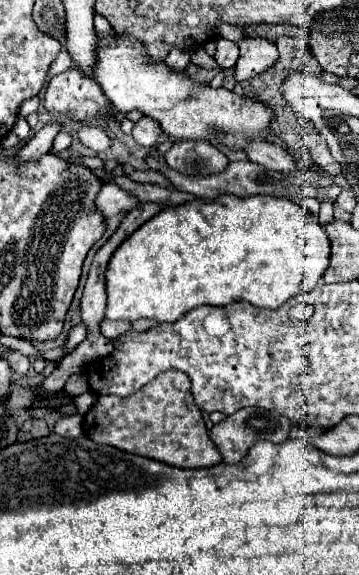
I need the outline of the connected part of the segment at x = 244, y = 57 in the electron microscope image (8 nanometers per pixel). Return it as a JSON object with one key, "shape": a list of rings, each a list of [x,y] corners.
{"shape":[[[243,38],[239,42],[239,48],[241,56],[235,66],[235,78],[239,82],[263,72],[265,68],[271,68],[277,60],[275,44],[265,38]]]}

